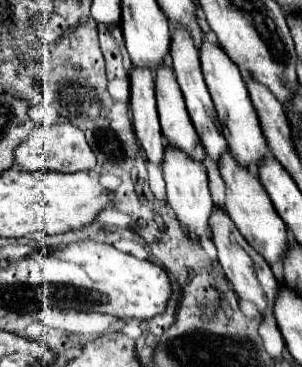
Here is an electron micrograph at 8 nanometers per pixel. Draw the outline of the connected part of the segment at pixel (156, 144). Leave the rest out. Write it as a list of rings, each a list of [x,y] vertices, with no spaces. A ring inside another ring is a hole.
[[[132,67],[130,73],[130,111],[136,137],[146,151],[148,161],[160,167],[164,155],[164,137],[158,123],[154,75],[146,67]]]

